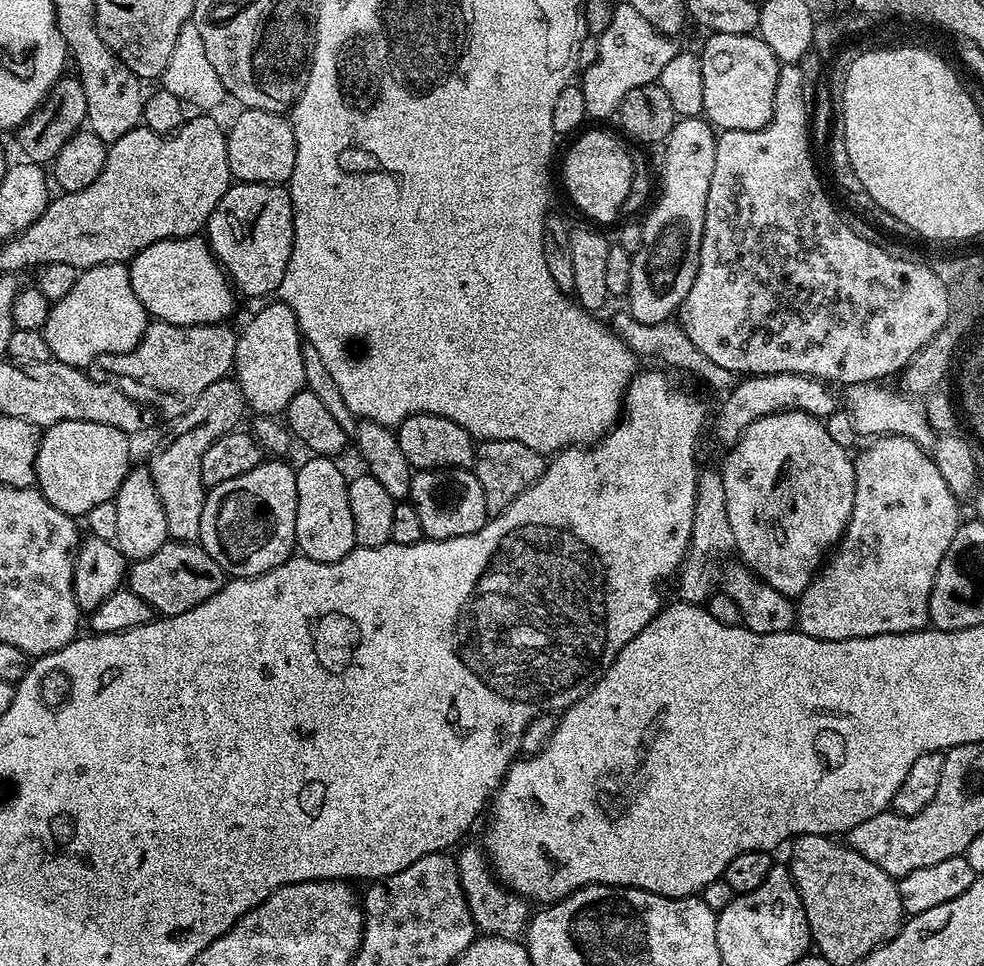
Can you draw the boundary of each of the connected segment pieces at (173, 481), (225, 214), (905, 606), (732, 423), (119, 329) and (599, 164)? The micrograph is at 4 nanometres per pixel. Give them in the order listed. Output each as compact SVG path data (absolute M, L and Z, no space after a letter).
M225 378L213 382L202 390L198 402L186 410L175 421L176 424L164 436L164 441L152 452L146 461L149 474L154 478L154 490L162 502L162 511L166 513L166 530L173 541L196 542L200 539L202 510L206 489L202 482L202 454L218 442L228 432L237 431L240 419L246 413L244 395L235 379Z
M233 183L214 206L206 225L206 239L216 261L224 267L237 293L268 296L279 293L286 262L294 246L294 210L283 184Z
M878 436L867 441L868 444L860 453L855 453L854 463L854 510L850 514L850 522L846 526L844 535L840 537L840 543L827 557L826 563L820 571L812 577L806 590L795 601L796 628L799 631L810 634L810 638L822 638L823 640L845 640L846 638L870 638L878 634L902 634L903 632L918 632L929 623L928 607L930 606L930 594L934 586L934 578L938 574L938 566L950 550L950 541L960 529L962 517L960 517L961 501L957 499L950 487L946 486L941 471L932 460L931 455L925 449L919 448L913 440L901 436Z
M779 372L769 376L748 376L741 380L744 380L741 384L735 383L727 390L716 417L710 420L710 432L723 446L737 444L750 422L775 412L805 412L817 418L828 418L838 408L837 393L836 396L832 393L835 392L833 385L813 376Z
M95 264L93 268L85 268L80 272L78 282L74 282L74 290L66 294L66 298L55 301L42 329L46 338L46 346L50 346L52 359L69 364L75 368L87 369L98 354L122 354L134 350L144 337L150 317L142 306L138 294L134 294L134 286L130 286L130 274L124 264Z
M583 132L571 141L573 144L564 156L564 188L568 191L573 206L582 215L589 216L600 224L612 224L616 219L621 219L626 193L630 191L633 153L628 152L629 145L619 135L616 137L608 132Z

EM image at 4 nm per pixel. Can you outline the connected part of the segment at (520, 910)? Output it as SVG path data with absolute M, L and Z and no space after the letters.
M483 847L463 848L459 849L460 856L455 857L456 869L468 909L477 929L486 936L519 937L527 929L530 919L529 901L500 883Z

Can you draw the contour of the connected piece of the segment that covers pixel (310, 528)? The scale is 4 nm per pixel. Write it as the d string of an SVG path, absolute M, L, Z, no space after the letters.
M318 455L308 459L312 460L296 468L296 548L299 555L308 556L314 562L338 562L357 547L354 514L350 514L348 480L335 459Z

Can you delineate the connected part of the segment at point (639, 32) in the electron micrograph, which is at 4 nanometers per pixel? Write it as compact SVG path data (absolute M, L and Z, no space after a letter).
M617 3L614 18L610 18L610 26L606 26L599 36L598 58L589 68L583 69L578 80L582 98L586 98L589 117L593 121L604 120L607 116L615 117L622 106L622 98L626 98L630 90L657 83L662 69L670 63L670 58L676 56L676 42L673 37L650 26L650 22L646 22L646 18L642 18L634 6Z

